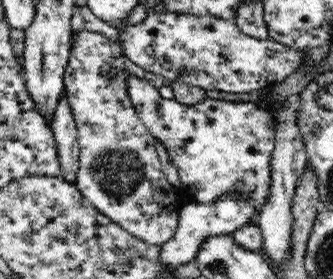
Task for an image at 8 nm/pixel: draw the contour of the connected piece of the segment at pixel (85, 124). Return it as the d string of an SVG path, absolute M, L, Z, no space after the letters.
M80 30L73 32L71 39L71 52L62 74L64 85L64 98L70 108L78 135L80 170L77 184L81 195L90 206L106 216L110 221L118 224L120 228L130 233L139 242L149 246L162 246L172 239L172 234L178 224L177 206L170 200L169 192L173 189L160 169L160 158L156 150L156 139L152 137L146 126L135 114L126 92L126 84L122 84L122 94L118 98L124 100L102 100L104 94L112 94L108 90L116 90L116 86L108 86L114 82L116 72L124 70L100 70L108 58L118 58L122 48L119 44L109 40L104 34Z

